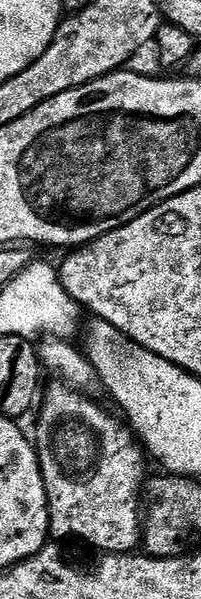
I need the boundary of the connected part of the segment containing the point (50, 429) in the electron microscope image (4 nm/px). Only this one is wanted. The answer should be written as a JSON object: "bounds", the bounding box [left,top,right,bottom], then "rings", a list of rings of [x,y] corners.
{"bounds":[35,383,143,555],"rings":[[[53,383],[53,386],[47,389],[43,393],[41,414],[37,417],[35,448],[41,464],[45,490],[49,496],[50,530],[62,529],[63,532],[102,549],[100,552],[105,555],[132,554],[141,543],[143,520],[143,505],[139,500],[143,493],[142,450],[138,442],[120,420],[117,422],[103,406],[96,405],[98,402],[94,398],[84,396],[76,389],[60,383]]]}

